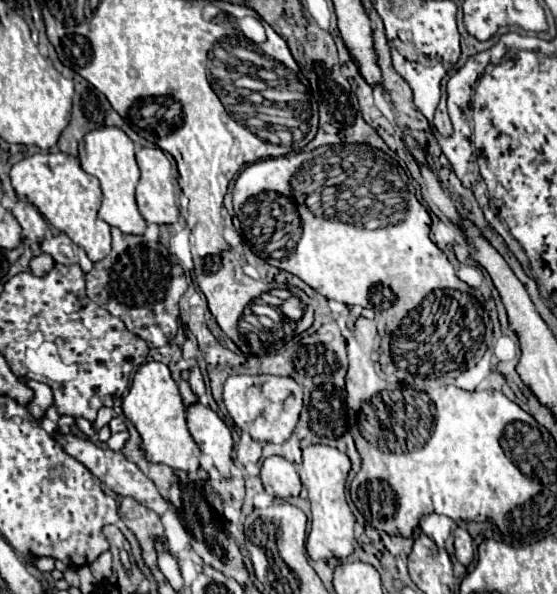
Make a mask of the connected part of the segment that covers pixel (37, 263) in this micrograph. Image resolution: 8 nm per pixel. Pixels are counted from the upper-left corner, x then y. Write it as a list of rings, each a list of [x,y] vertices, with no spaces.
[[[39,255],[39,257],[33,257],[31,259],[31,273],[35,273],[35,275],[47,275],[51,269],[53,269],[53,265],[55,265],[55,261],[53,261],[53,257],[51,255]]]

